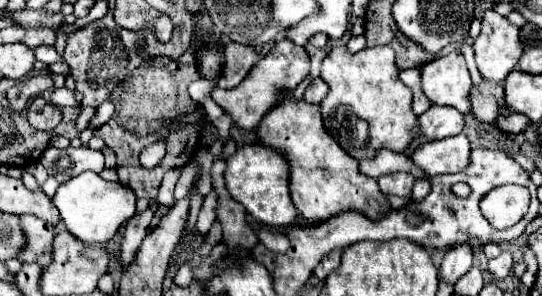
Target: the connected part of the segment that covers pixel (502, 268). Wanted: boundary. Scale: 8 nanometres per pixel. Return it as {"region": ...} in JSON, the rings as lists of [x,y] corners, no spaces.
{"region":[[[503,250],[497,258],[489,260],[489,272],[491,272],[497,280],[505,278],[505,276],[509,274],[511,266],[513,266],[513,258],[511,258],[511,254],[509,254],[509,252],[505,252],[505,250]]]}

